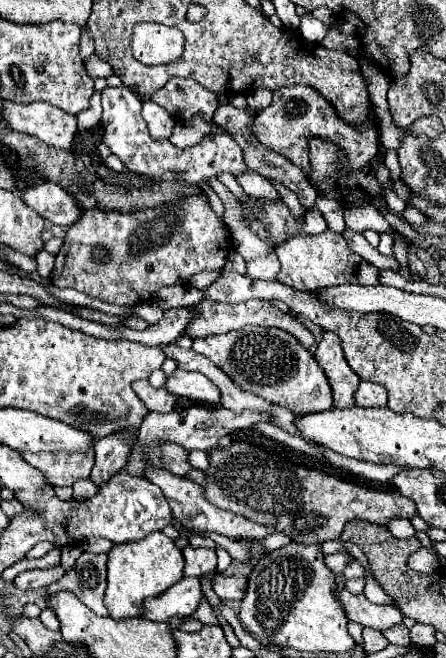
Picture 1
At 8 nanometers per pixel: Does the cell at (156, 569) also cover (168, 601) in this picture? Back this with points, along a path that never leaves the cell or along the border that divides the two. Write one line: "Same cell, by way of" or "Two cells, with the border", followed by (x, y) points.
Two cells, with the border (142, 617), (144, 601), (146, 599), (160, 596), (184, 577)

